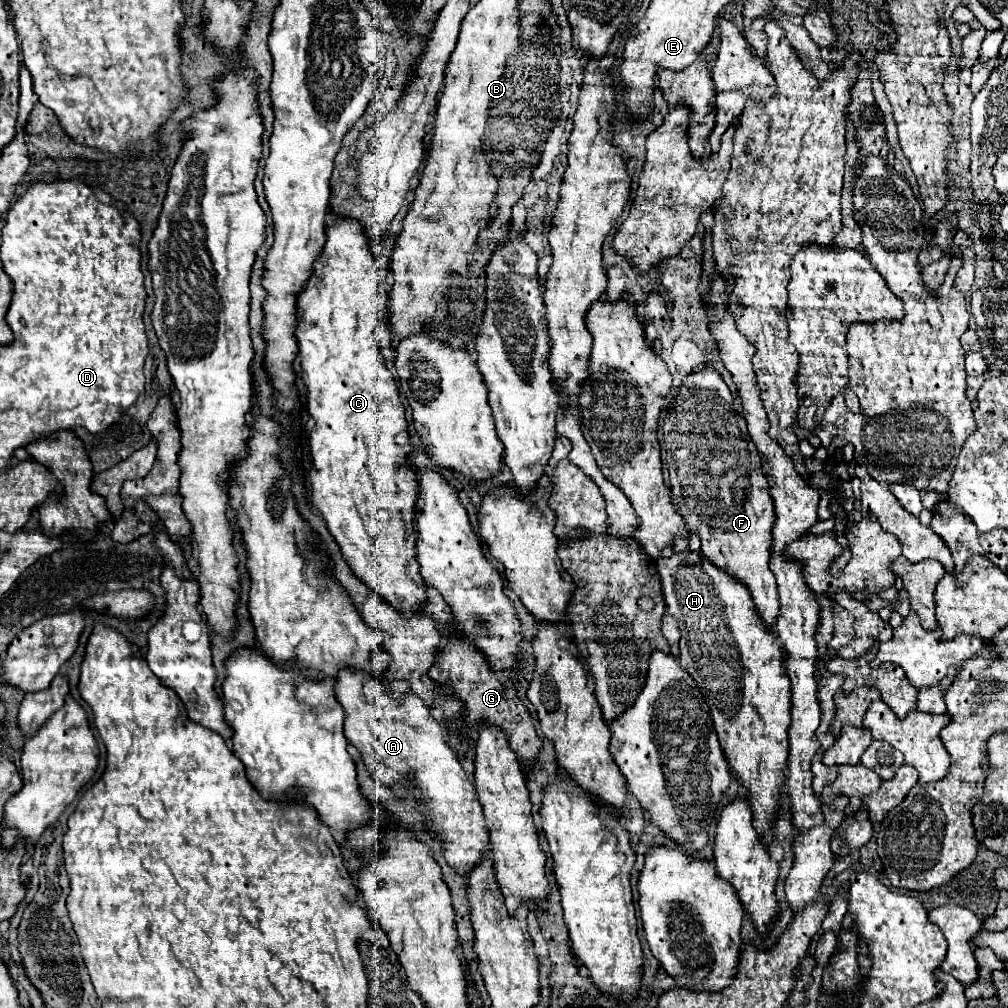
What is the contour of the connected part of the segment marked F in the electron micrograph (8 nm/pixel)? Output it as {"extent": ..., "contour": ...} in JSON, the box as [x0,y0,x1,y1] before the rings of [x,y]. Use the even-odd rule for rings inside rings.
{"extent":[660,366,780,630],"contour":[[[712,366],[686,376],[680,388],[668,396],[668,404],[664,404],[660,414],[664,462],[670,474],[672,502],[678,508],[678,514],[684,518],[686,530],[698,534],[702,542],[700,550],[710,562],[714,562],[714,566],[722,568],[726,574],[748,588],[760,618],[764,620],[766,628],[772,630],[780,608],[776,578],[770,570],[774,502],[770,500],[768,480],[762,472],[762,456],[748,436],[746,420],[732,408],[732,402],[734,398],[728,386]]]}

